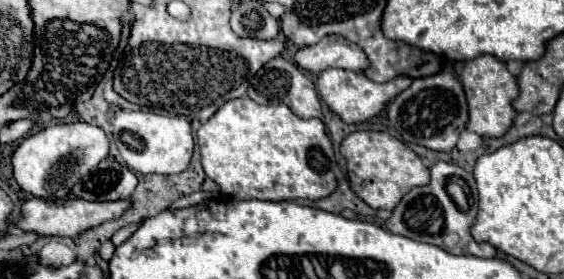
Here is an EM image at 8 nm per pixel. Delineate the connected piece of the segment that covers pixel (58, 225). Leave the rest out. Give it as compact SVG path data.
M30 198L22 202L20 206L20 218L16 222L18 230L22 232L34 232L38 236L70 236L76 238L88 228L94 228L106 220L118 218L128 208L128 200L116 200L116 202L86 202L86 200L54 200L48 202L44 198Z

